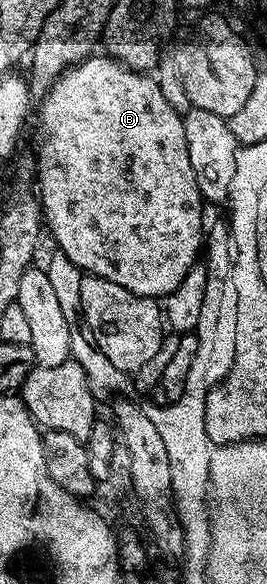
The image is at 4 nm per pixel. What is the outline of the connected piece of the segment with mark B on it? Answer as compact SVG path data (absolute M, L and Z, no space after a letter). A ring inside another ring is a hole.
M92 56L85 61L80 62L78 66L66 70L54 84L51 85L50 90L46 94L42 95L41 102L43 107L39 110L39 126L43 129L43 143L39 146L39 170L37 166L37 178L39 174L39 190L37 189L37 197L39 199L39 205L43 207L43 220L46 229L51 230L51 234L55 237L55 246L57 250L64 253L65 256L73 262L73 264L81 272L87 274L95 274L99 278L109 280L113 284L121 284L121 288L125 288L129 292L139 294L143 298L153 298L156 300L162 299L164 296L169 295L173 292L173 288L177 288L177 284L181 284L181 280L185 280L185 272L189 272L189 268L193 268L197 265L198 256L201 254L201 247L205 242L205 221L203 222L203 206L205 207L205 199L199 192L199 185L197 180L193 176L193 164L189 164L189 148L185 144L185 128L183 127L183 115L173 112L173 108L169 108L169 100L165 100L165 96L161 96L161 88L159 87L158 81L150 73L140 72L133 70L129 66L123 66L119 62L116 62L114 58L110 56Z

